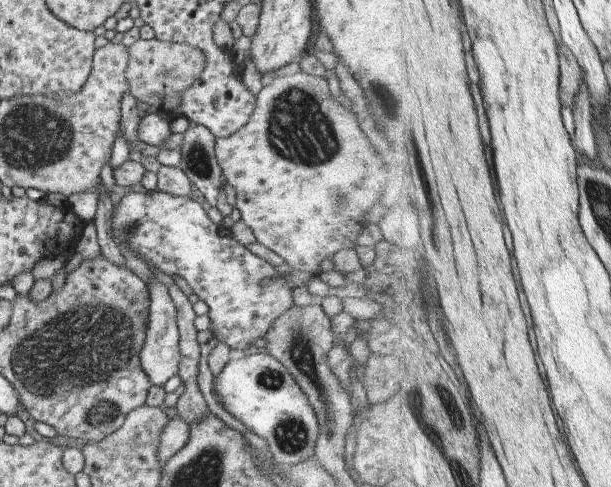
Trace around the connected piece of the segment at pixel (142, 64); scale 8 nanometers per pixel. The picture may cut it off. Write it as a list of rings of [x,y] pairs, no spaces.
[[[153,37],[150,40],[136,40],[127,47],[125,80],[129,93],[135,101],[149,106],[148,114],[157,114],[165,122],[181,116],[181,94],[191,86],[193,79],[201,74],[205,56],[188,44],[172,43]]]

